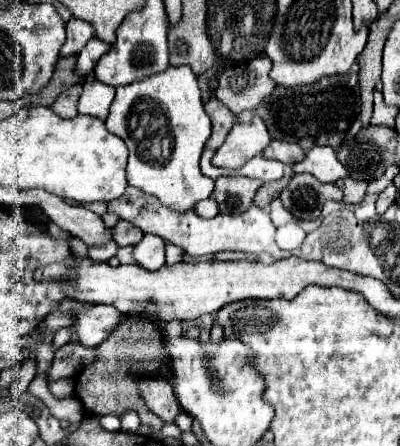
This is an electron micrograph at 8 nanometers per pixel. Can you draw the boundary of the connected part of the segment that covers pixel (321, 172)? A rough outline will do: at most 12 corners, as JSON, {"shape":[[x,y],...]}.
{"shape":[[314,146],[294,172],[320,182],[348,176],[330,146]]}

